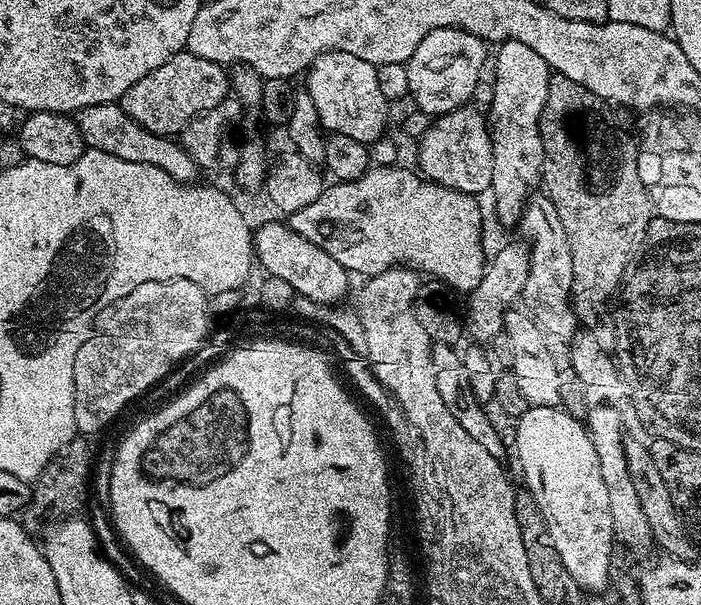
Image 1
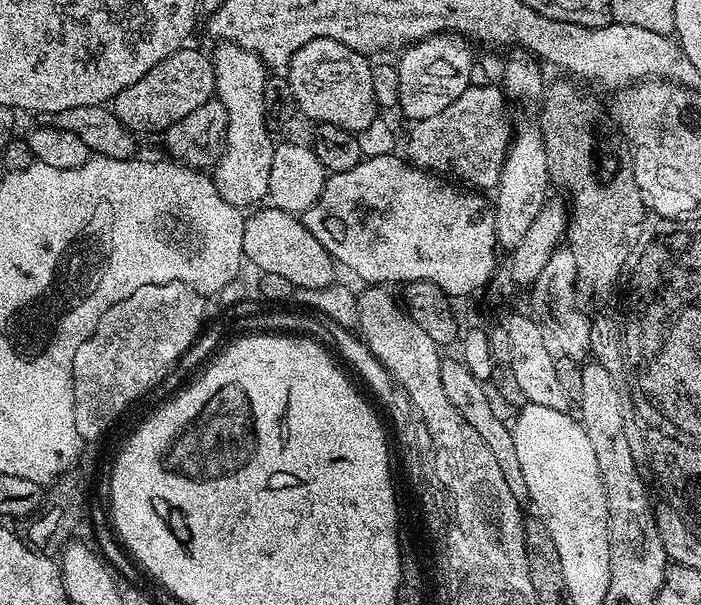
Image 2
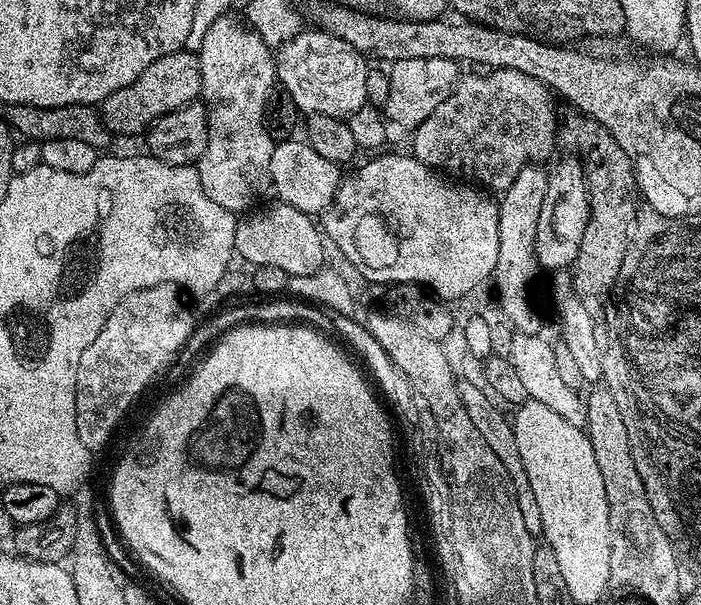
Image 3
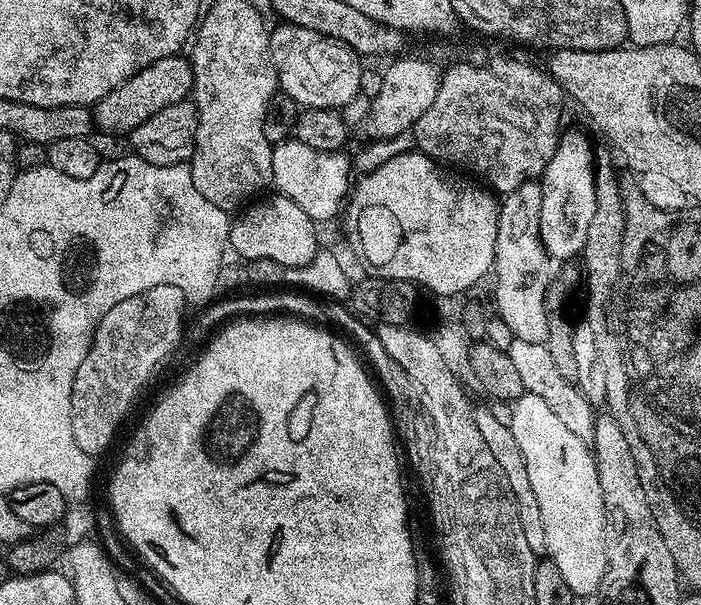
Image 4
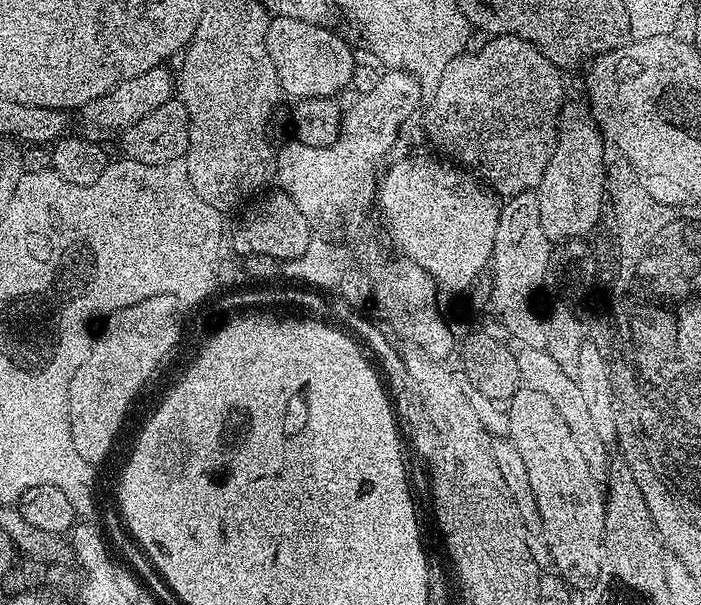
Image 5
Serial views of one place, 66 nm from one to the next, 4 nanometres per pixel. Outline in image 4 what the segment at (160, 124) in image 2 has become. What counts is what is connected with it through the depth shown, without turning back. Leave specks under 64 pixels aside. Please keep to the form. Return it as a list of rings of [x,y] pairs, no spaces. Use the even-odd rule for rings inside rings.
[[[183,55],[158,58],[150,66],[146,66],[138,74],[134,74],[122,86],[110,90],[106,98],[102,98],[91,109],[92,122],[97,129],[109,132],[112,136],[130,134],[146,118],[158,114],[158,110],[166,110],[166,106],[189,99],[192,94],[192,66]]]

